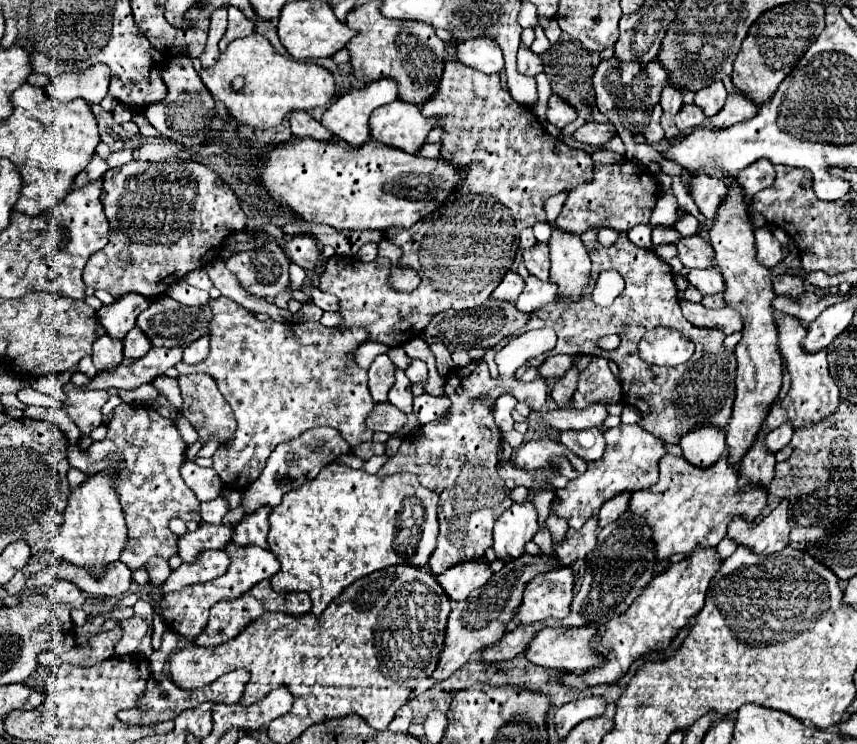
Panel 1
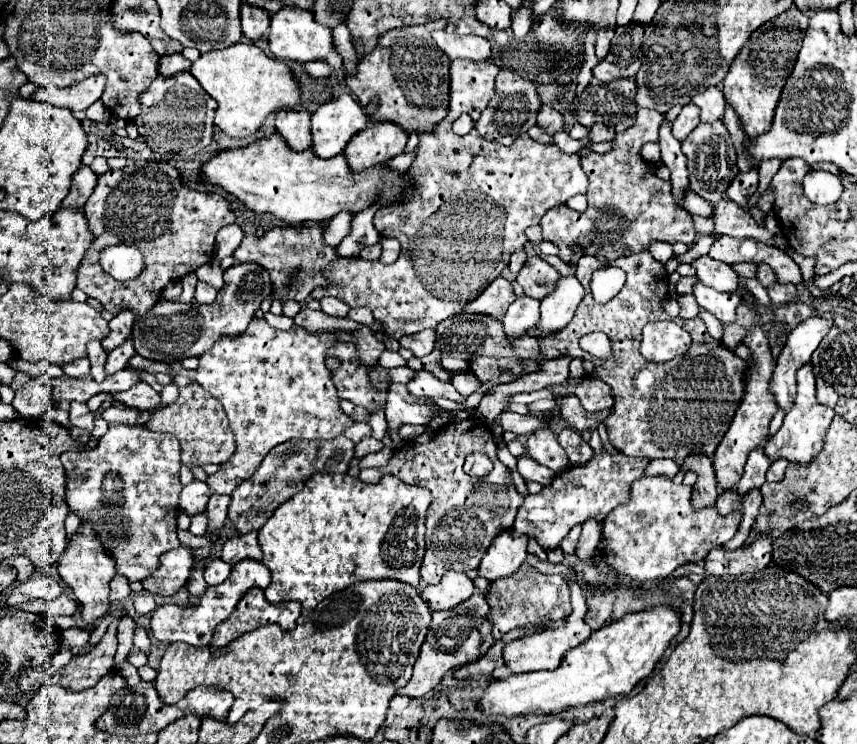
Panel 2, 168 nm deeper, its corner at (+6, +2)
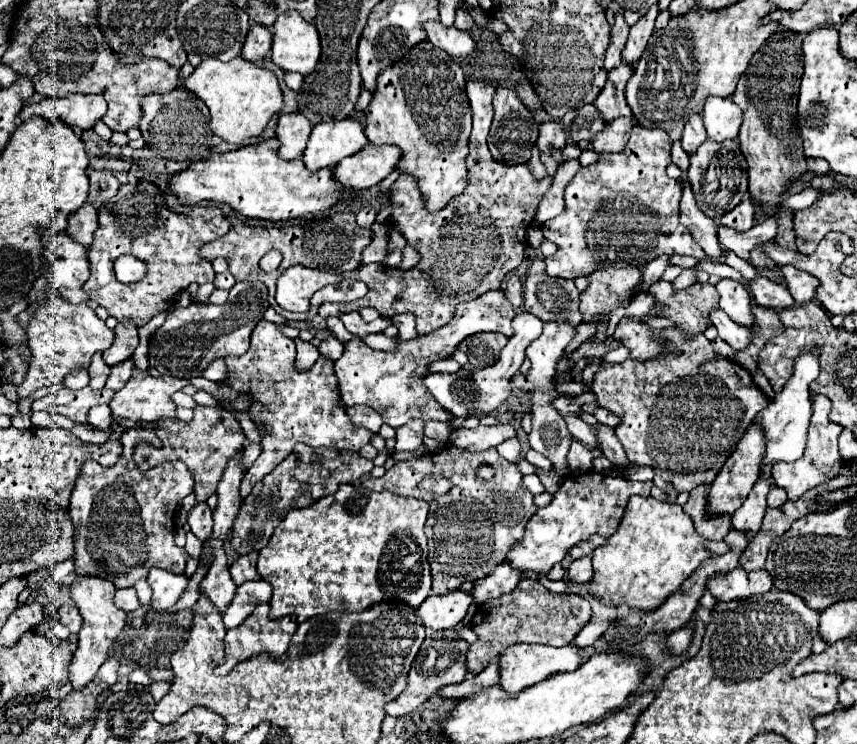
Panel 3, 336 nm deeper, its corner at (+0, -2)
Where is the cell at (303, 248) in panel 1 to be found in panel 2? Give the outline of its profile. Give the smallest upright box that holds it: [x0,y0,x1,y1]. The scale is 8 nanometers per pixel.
[233,224,337,304]

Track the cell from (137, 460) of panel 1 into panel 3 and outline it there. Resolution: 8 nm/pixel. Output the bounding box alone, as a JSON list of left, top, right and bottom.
[69,430,193,588]

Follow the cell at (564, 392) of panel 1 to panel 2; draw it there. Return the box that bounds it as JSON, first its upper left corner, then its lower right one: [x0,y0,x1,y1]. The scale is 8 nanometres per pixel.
[559,394,609,432]

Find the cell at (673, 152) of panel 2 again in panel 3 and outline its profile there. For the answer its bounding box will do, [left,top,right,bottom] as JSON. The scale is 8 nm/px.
[681,186,723,260]

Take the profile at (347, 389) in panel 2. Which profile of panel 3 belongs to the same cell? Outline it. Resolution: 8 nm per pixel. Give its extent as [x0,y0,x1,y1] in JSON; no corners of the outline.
[335,290,515,428]

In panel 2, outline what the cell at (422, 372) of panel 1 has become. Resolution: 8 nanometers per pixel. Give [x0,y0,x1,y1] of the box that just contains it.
[407,370,465,402]

